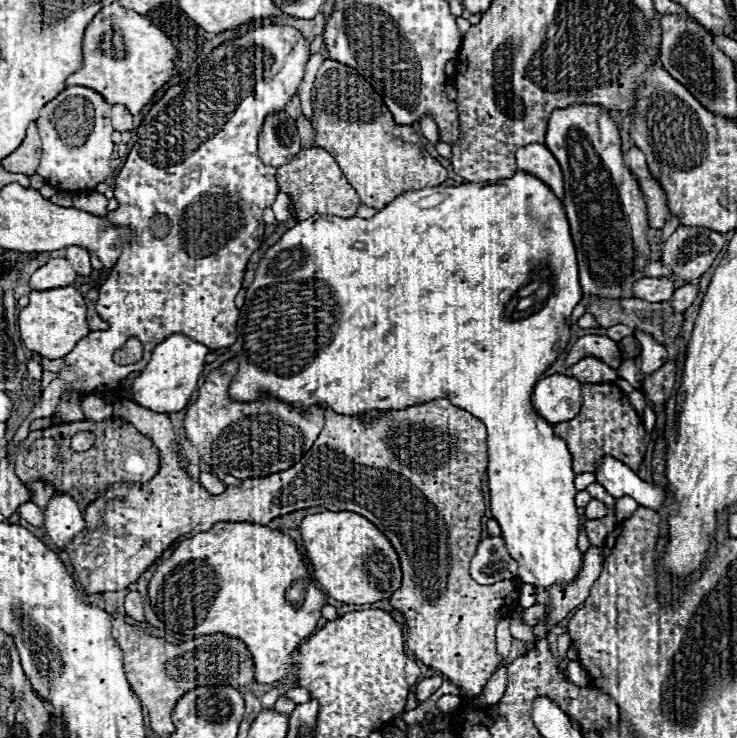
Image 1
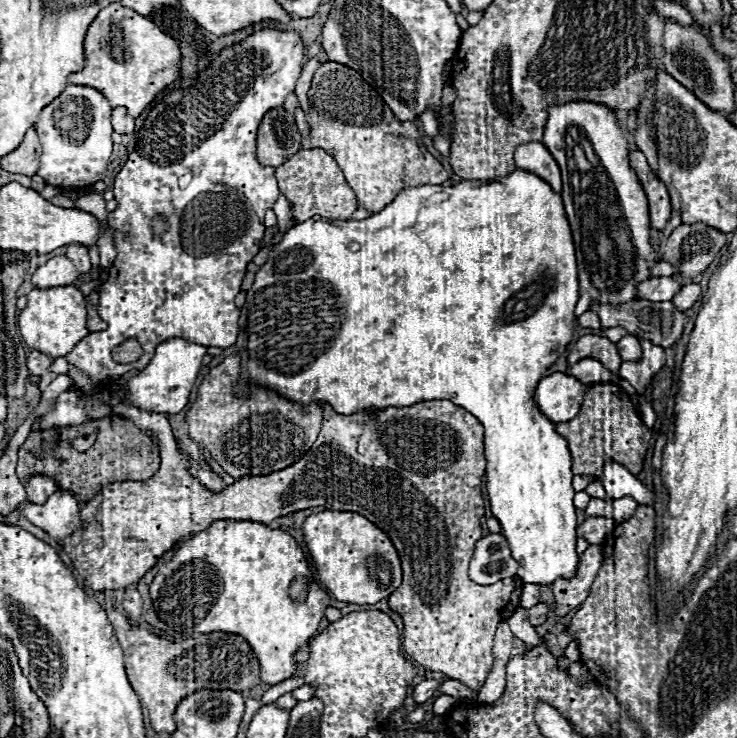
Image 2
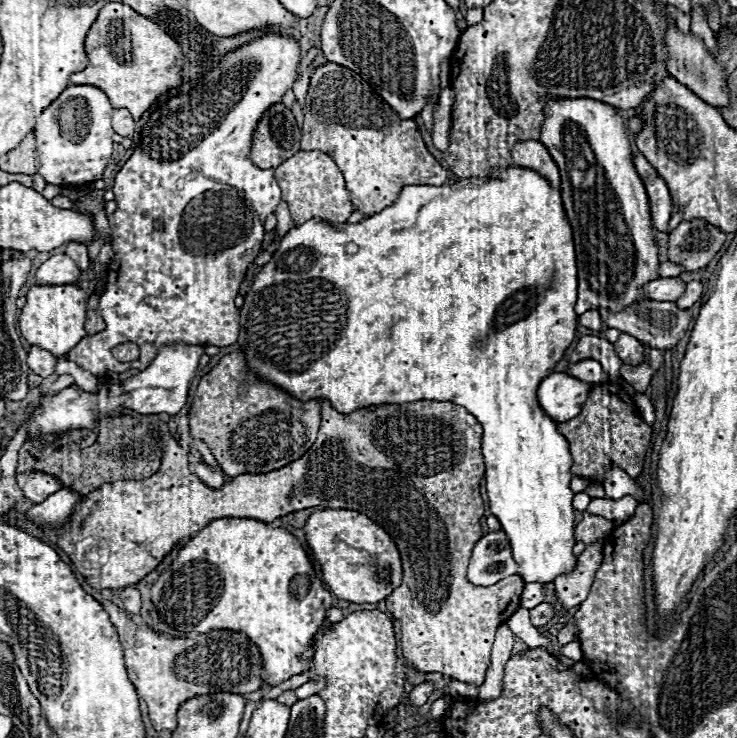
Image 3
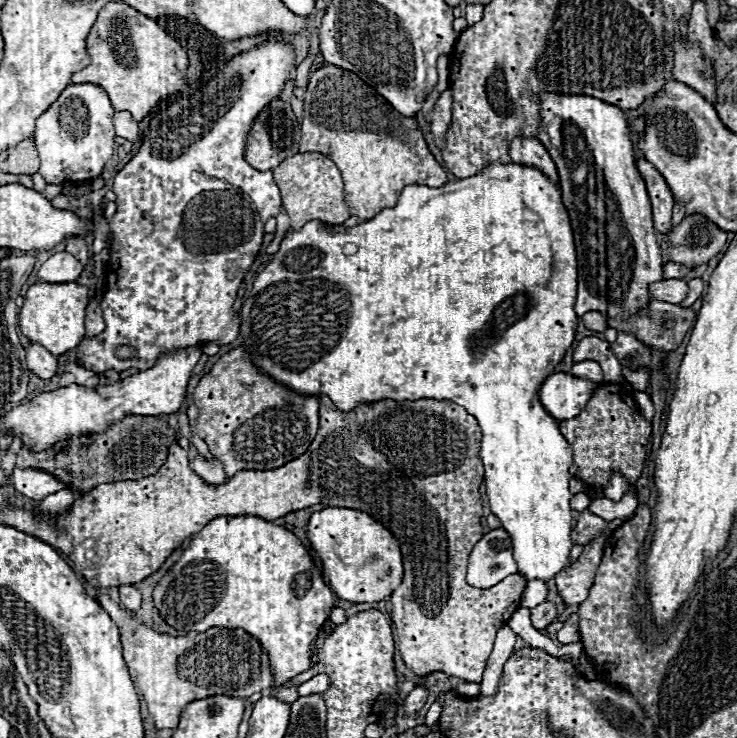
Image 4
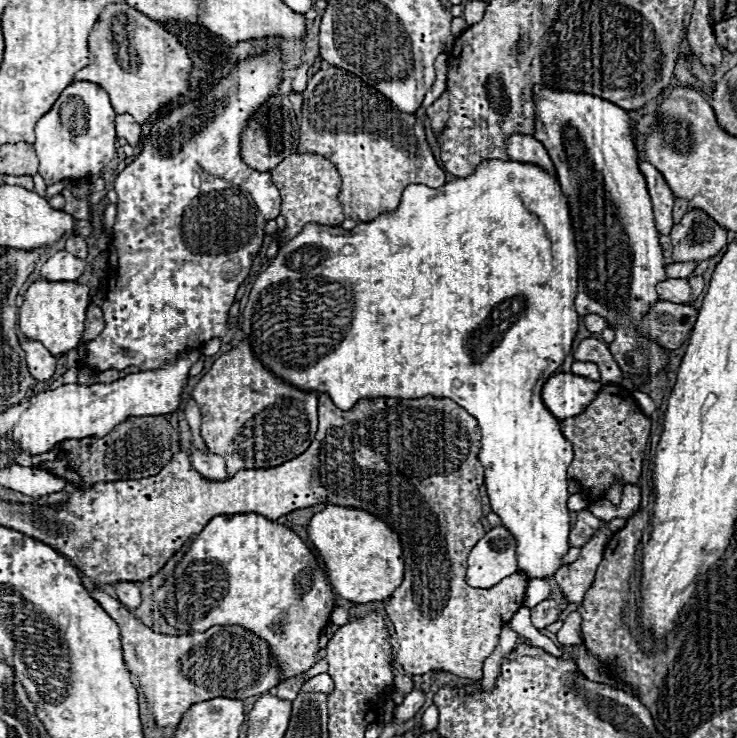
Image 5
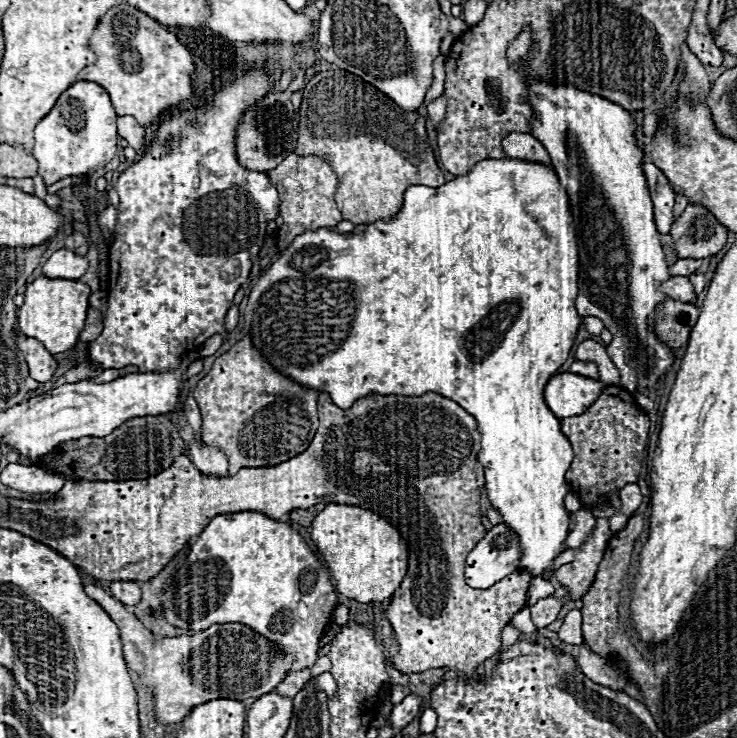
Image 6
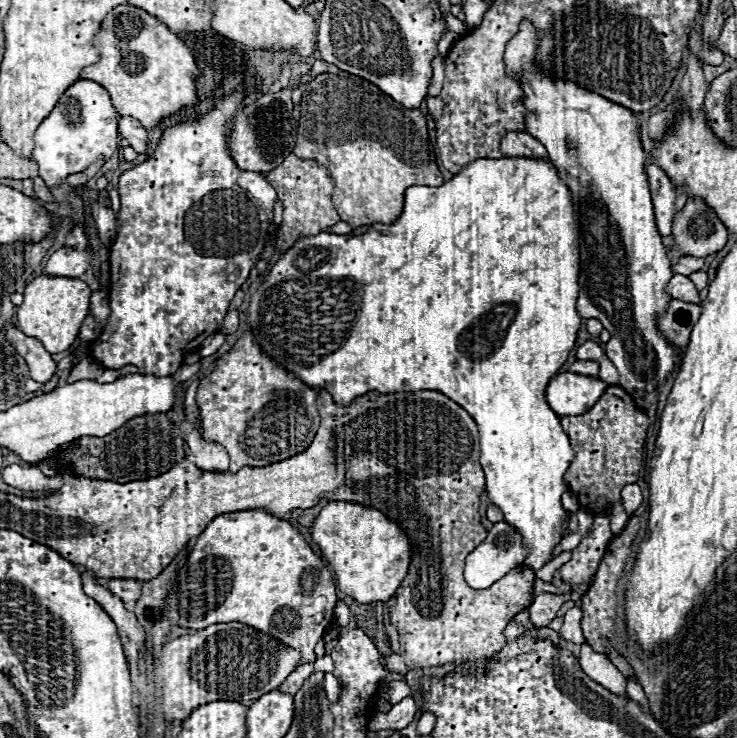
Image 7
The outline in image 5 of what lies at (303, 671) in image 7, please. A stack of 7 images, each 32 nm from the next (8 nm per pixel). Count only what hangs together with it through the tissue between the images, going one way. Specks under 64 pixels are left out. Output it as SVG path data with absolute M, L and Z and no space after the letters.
M300 674L292 676L292 678L288 678L288 680L284 680L282 684L276 686L276 696L280 696L282 700L292 702L298 696L298 690L300 690L302 684L304 684L304 680L300 680Z

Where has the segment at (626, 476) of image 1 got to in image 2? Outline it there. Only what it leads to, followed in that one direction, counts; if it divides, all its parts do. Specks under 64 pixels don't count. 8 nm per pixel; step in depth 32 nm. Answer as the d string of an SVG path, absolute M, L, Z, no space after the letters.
M606 460L602 474L598 476L598 482L606 488L606 494L610 498L622 498L622 496L632 496L638 504L642 506L654 506L658 502L658 496L652 488L642 484L628 468L614 460Z

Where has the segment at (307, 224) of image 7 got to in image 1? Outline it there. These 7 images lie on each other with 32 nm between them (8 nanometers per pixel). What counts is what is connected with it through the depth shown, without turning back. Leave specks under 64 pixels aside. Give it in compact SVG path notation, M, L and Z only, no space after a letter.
M324 148L300 150L292 162L278 168L276 180L278 180L280 192L286 192L290 196L294 204L294 214L298 220L306 220L314 214L334 214L342 218L352 218L356 216L362 204L358 192L348 184L334 156Z

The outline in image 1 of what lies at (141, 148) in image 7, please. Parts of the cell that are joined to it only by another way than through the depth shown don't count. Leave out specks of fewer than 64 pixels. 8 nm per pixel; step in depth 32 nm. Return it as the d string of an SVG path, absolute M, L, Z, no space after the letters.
M114 104L110 110L110 120L114 130L124 132L124 130L132 130L132 114L122 106L122 104Z

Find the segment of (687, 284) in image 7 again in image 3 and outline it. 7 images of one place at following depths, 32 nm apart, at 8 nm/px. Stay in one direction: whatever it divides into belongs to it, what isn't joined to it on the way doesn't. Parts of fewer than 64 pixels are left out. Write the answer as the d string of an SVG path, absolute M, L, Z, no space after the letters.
M658 278L642 286L642 292L650 300L660 300L660 302L674 302L682 296L686 284L680 278Z

